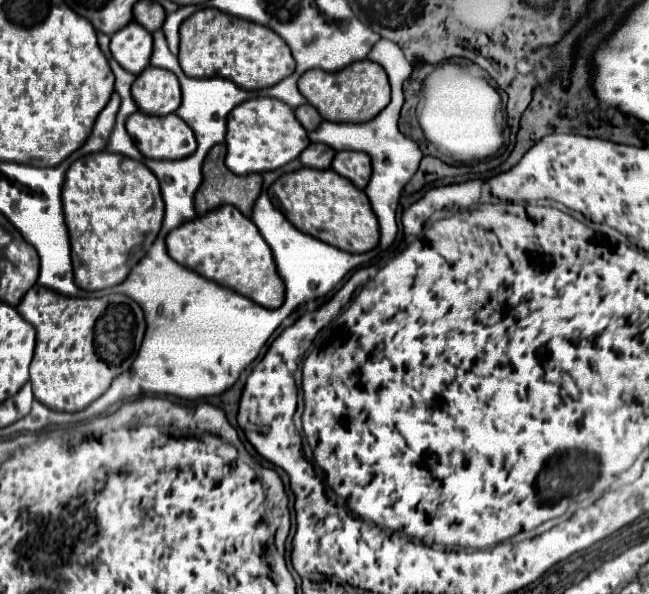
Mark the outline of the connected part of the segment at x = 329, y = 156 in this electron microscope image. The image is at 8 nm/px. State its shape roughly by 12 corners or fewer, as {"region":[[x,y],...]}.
{"region":[[310,144],[300,160],[308,168],[330,168],[336,150]]}

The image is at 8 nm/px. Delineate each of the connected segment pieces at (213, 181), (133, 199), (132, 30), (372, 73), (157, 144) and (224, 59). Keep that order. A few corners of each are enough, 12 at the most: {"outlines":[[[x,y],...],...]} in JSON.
{"outlines":[[[216,144],[202,166],[194,204],[198,216],[218,206],[252,214],[262,176],[232,174],[226,144]],[[76,160],[62,202],[74,280],[124,282],[164,220],[158,178]],[[130,22],[112,36],[110,50],[138,76],[150,64],[152,34]],[[382,66],[308,70],[300,94],[330,122],[368,122],[390,102]],[[136,112],[126,130],[146,158],[178,160],[196,150],[176,114]],[[194,12],[180,26],[180,66],[244,90],[294,72],[270,28]]]}

